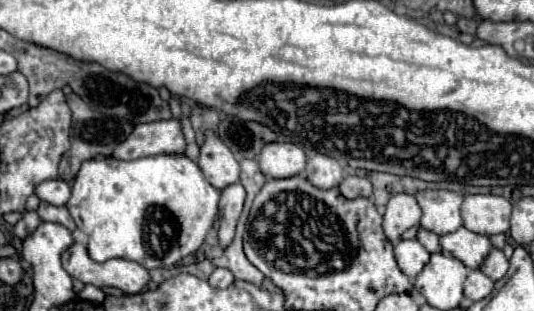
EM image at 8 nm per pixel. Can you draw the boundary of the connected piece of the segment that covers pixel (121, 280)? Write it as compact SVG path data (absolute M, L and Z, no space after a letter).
M74 243L62 255L64 269L82 283L92 283L96 287L118 287L124 293L140 293L148 281L150 271L136 261L128 259L110 259L104 263L96 263L90 259L88 251L84 253L84 245Z

